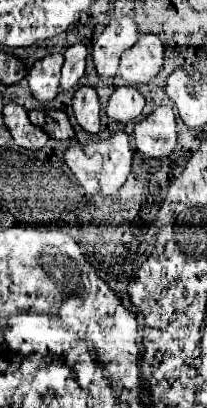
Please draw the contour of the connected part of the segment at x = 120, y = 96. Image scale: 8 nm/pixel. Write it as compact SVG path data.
M121 86L111 94L105 112L113 122L129 124L141 116L143 106L145 106L145 98L135 88Z

